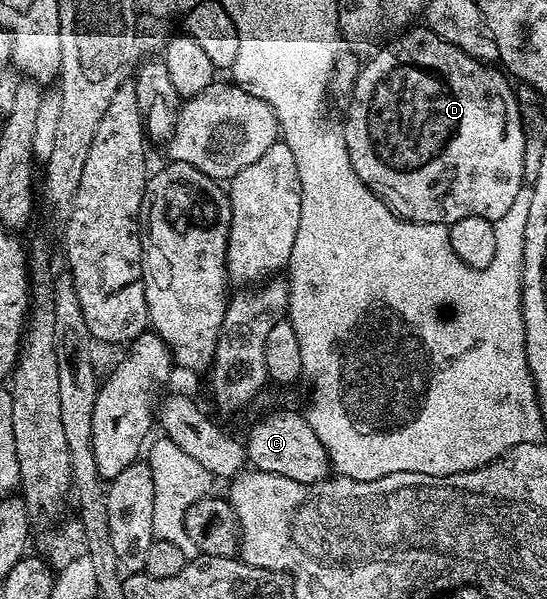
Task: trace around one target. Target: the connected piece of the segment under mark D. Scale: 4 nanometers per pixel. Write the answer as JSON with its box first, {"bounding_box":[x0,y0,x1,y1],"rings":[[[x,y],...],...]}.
{"bounding_box":[342,28,524,224],"rings":[[[421,28],[410,30],[399,36],[395,42],[390,42],[370,63],[363,65],[354,81],[354,88],[349,95],[350,107],[346,110],[346,122],[342,126],[342,135],[346,141],[346,151],[350,157],[356,176],[376,197],[382,199],[399,218],[407,222],[436,222],[453,224],[468,216],[480,216],[488,221],[497,223],[512,203],[516,200],[516,192],[523,186],[524,176],[524,128],[520,124],[518,101],[514,95],[515,87],[510,86],[511,79],[501,69],[466,55],[460,48],[441,39],[436,32]]]}

